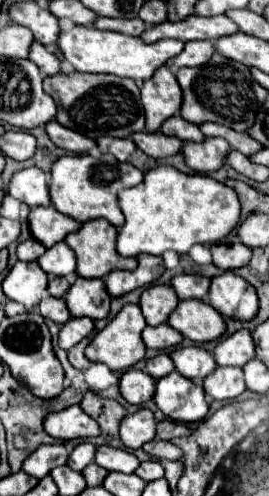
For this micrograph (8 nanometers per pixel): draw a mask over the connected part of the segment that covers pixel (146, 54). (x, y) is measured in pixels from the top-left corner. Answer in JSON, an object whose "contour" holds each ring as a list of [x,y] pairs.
{"contour":[[[76,25],[70,31],[62,31],[58,45],[64,57],[74,65],[76,71],[82,73],[112,73],[118,77],[128,77],[134,81],[146,81],[154,75],[158,67],[162,67],[168,59],[176,57],[184,43],[176,39],[166,39],[158,43],[144,43],[140,37],[114,33],[114,31],[98,31],[94,27],[80,27]]]}

